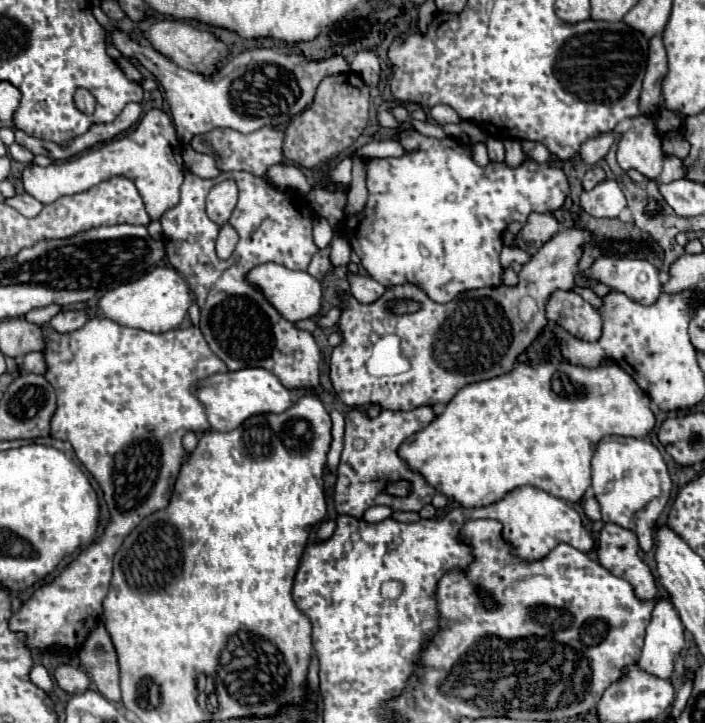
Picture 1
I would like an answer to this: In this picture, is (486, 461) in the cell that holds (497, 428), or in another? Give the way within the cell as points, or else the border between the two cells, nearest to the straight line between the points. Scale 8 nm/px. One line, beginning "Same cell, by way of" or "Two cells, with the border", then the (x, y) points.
Same cell, by way of (488, 462)

